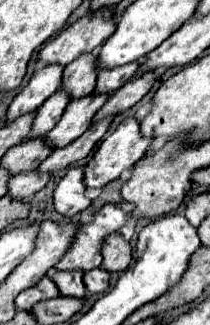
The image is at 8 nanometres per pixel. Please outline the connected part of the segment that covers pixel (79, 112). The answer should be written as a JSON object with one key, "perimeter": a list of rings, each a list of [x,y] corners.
{"perimeter":[[[92,93],[80,99],[72,99],[62,121],[48,133],[48,143],[52,147],[62,147],[80,137],[90,127],[96,111],[106,103],[108,97],[108,93]]]}

